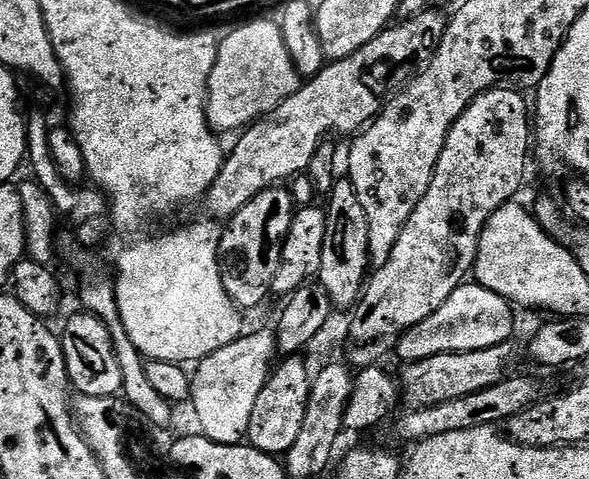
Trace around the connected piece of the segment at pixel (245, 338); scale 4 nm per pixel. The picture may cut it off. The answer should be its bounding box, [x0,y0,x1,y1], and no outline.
[190,330,278,444]

